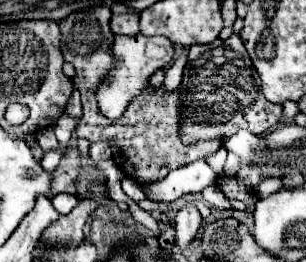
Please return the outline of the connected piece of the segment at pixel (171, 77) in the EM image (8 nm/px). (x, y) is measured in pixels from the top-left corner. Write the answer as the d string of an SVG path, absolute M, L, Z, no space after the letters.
M187 48L181 50L181 54L175 58L173 66L165 72L165 90L171 92L181 84L181 76L183 76L183 68L187 64Z

